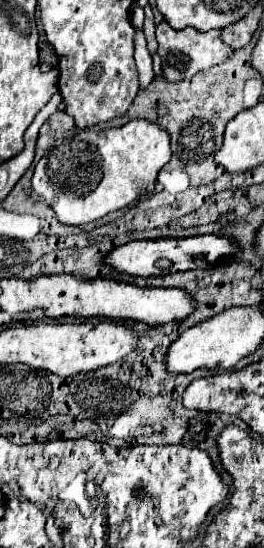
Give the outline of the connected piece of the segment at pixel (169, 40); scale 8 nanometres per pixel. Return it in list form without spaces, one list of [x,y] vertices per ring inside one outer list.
[[[161,21],[157,25],[157,41],[159,41],[159,57],[163,61],[163,75],[167,81],[183,81],[193,77],[197,71],[203,71],[207,67],[223,63],[223,59],[231,57],[231,49],[219,39],[219,31],[195,31],[195,29],[181,29],[175,31],[167,25],[167,21]]]

